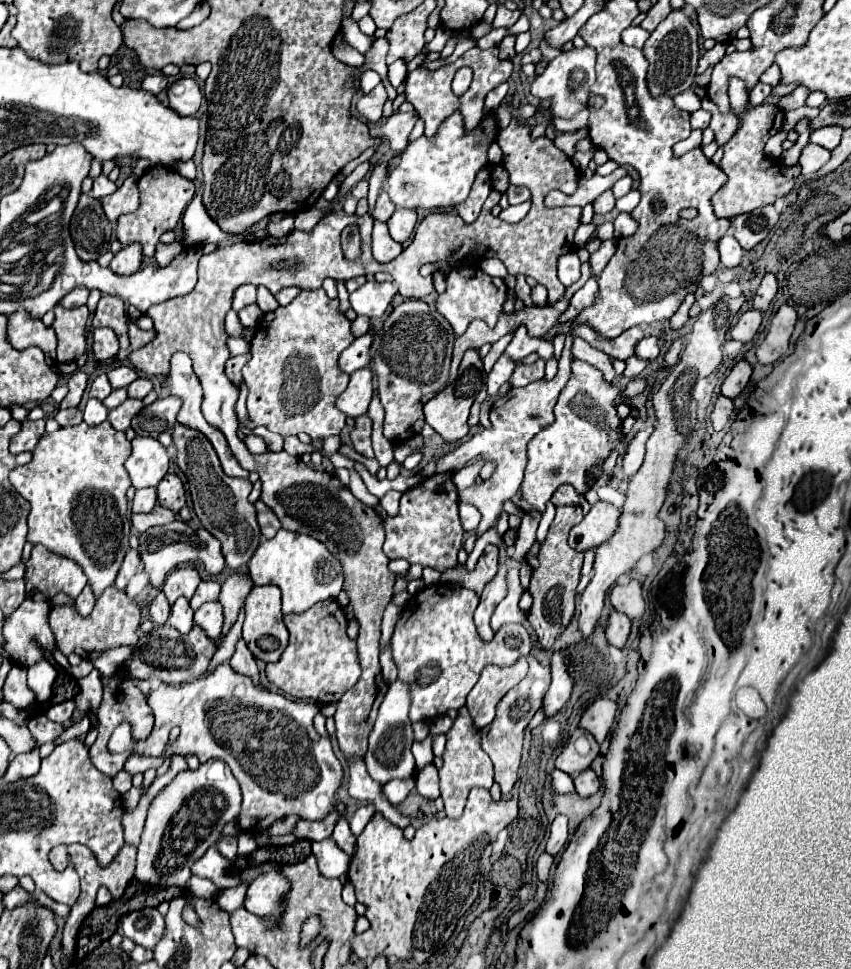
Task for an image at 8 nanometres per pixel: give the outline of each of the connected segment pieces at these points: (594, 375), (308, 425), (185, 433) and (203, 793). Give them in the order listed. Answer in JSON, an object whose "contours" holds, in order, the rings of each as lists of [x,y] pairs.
{"contours":[[[[573,358],[573,374],[571,374],[567,386],[561,390],[559,400],[557,400],[557,404],[555,404],[555,422],[549,424],[549,426],[545,426],[541,432],[537,432],[537,434],[529,440],[529,444],[527,444],[529,462],[527,462],[527,468],[525,468],[523,484],[521,484],[521,488],[519,488],[519,492],[521,492],[519,496],[521,496],[521,504],[523,504],[521,510],[525,510],[525,512],[529,512],[529,510],[539,510],[539,512],[543,512],[543,510],[545,510],[545,504],[551,500],[555,488],[557,488],[559,484],[565,484],[565,482],[573,484],[573,486],[577,488],[577,492],[587,492],[589,486],[585,484],[585,470],[587,470],[589,466],[597,464],[595,476],[599,478],[599,474],[601,474],[601,464],[605,462],[605,458],[609,456],[609,452],[611,452],[615,446],[619,446],[619,450],[625,448],[625,446],[623,446],[623,438],[621,438],[621,434],[619,434],[619,430],[621,430],[621,420],[617,418],[617,412],[615,412],[615,402],[619,400],[621,390],[623,390],[623,388],[619,388],[619,386],[605,384],[601,372],[599,372],[595,366],[591,366],[591,364],[583,362],[583,360]]],[[[301,288],[291,304],[263,314],[251,340],[251,360],[243,366],[243,380],[249,386],[247,428],[253,430],[257,426],[265,426],[281,436],[297,436],[299,432],[305,432],[313,440],[325,440],[329,434],[339,434],[347,416],[335,408],[335,398],[347,388],[349,376],[339,370],[337,358],[353,340],[351,322],[341,314],[339,300],[329,298],[323,288]]],[[[175,424],[171,430],[173,444],[177,448],[177,466],[187,476],[191,500],[197,518],[201,520],[203,528],[209,530],[223,546],[223,556],[229,568],[237,570],[249,562],[255,548],[259,546],[259,526],[255,518],[255,506],[247,500],[251,488],[247,480],[241,478],[227,478],[219,466],[219,458],[213,452],[213,446],[203,438],[203,434]]],[[[209,760],[197,770],[185,770],[163,792],[159,792],[147,812],[141,842],[137,846],[135,878],[151,886],[187,888],[191,862],[201,858],[215,844],[223,826],[239,814],[241,790],[239,782],[223,760]]]]}

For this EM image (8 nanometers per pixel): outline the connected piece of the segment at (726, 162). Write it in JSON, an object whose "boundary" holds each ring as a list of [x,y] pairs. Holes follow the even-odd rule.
{"boundary":[[[729,78],[727,94],[729,94],[733,112],[741,118],[741,126],[735,132],[735,136],[725,144],[725,154],[719,162],[719,168],[727,174],[727,182],[713,194],[711,204],[719,218],[729,220],[739,214],[751,212],[755,208],[769,206],[775,200],[789,194],[793,188],[793,178],[799,176],[799,164],[795,164],[795,166],[787,166],[785,162],[775,164],[775,160],[763,152],[767,138],[783,128],[785,114],[777,106],[761,104],[761,106],[751,106],[751,110],[749,110],[747,86],[741,78]],[[777,118],[779,118],[779,122],[777,122]]]}

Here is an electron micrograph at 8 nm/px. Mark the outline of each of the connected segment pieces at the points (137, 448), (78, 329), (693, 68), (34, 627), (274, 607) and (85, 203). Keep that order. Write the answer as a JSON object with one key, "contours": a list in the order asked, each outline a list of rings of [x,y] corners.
{"contours":[[[[135,436],[133,452],[125,462],[131,484],[135,488],[157,486],[157,482],[167,474],[169,456],[159,440],[151,436]]],[[[61,304],[53,308],[55,320],[51,328],[57,334],[57,362],[75,362],[87,348],[83,330],[89,320],[87,306],[65,310]]],[[[673,10],[647,38],[643,54],[649,60],[647,68],[647,88],[651,96],[677,96],[683,90],[691,88],[697,74],[699,62],[699,34],[683,10]]],[[[27,598],[5,622],[5,650],[11,662],[19,666],[33,666],[55,648],[49,628],[49,602]]],[[[253,586],[251,594],[245,598],[245,622],[243,622],[243,638],[257,660],[277,662],[281,652],[287,646],[289,632],[283,624],[281,614],[281,594],[277,586]]],[[[81,194],[71,218],[71,238],[75,242],[77,256],[85,262],[97,260],[109,250],[111,222],[107,220],[99,200]]]]}

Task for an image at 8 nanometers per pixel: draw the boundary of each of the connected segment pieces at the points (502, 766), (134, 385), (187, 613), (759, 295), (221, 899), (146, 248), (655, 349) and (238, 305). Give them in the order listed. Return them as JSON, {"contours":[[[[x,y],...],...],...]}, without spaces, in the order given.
{"contours":[[[[527,656],[527,660],[529,660],[529,672],[517,684],[517,686],[521,686],[521,690],[513,690],[511,688],[501,698],[501,702],[497,704],[497,716],[483,730],[483,738],[481,738],[481,748],[489,754],[489,758],[493,762],[495,782],[499,784],[503,796],[509,794],[511,788],[517,782],[517,772],[519,772],[519,764],[521,764],[521,748],[523,748],[523,730],[529,724],[529,720],[533,718],[533,714],[537,712],[537,708],[541,706],[541,700],[547,694],[547,686],[551,684],[551,670],[549,670],[549,666],[541,666],[533,656]]],[[[137,378],[127,386],[127,390],[129,390],[131,398],[141,398],[143,400],[153,390],[153,384],[151,384],[149,378]]],[[[181,596],[181,598],[171,606],[169,624],[171,624],[173,628],[177,628],[181,634],[187,634],[187,630],[191,630],[191,626],[193,626],[193,610],[191,610],[187,598]]],[[[765,274],[765,278],[763,278],[761,286],[759,286],[759,288],[757,288],[757,292],[755,292],[753,308],[757,308],[757,310],[765,312],[765,310],[769,308],[771,300],[773,300],[775,292],[777,292],[777,280],[775,280],[775,276],[773,276],[773,274]]],[[[251,868],[251,870],[243,876],[243,882],[241,882],[241,884],[237,884],[235,888],[221,890],[219,896],[217,896],[219,906],[223,906],[223,910],[227,910],[227,912],[233,912],[233,910],[241,908],[241,906],[243,906],[243,898],[245,898],[245,890],[247,890],[249,882],[251,882],[255,876],[257,876],[257,870]]],[[[151,166],[141,178],[139,178],[139,208],[131,214],[121,214],[117,220],[117,240],[127,246],[131,242],[139,242],[143,246],[143,256],[153,256],[155,246],[159,242],[159,236],[167,230],[173,230],[187,204],[191,202],[195,194],[195,184],[183,176],[179,176],[173,168],[167,166]]],[[[654,337],[643,338],[636,346],[635,353],[647,362],[655,360],[660,354],[659,340]]],[[[253,284],[239,286],[233,296],[233,308],[239,312],[241,308],[245,308],[249,304],[255,304],[255,286]]]]}

